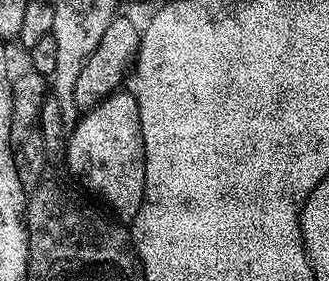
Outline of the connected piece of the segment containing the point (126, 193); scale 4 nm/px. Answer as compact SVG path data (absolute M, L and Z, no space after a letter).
M115 92L109 94L103 102L85 111L79 117L76 128L68 136L64 149L64 163L91 190L99 194L114 209L113 217L119 223L133 223L136 212L140 212L144 202L146 187L146 157L144 156L144 136L140 128L140 108L133 93Z

